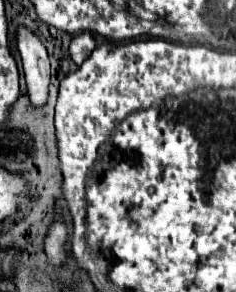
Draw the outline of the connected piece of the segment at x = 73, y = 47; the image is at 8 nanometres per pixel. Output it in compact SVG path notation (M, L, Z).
M81 33L81 35L73 37L73 41L69 45L69 55L75 61L75 65L81 65L91 55L93 49L95 49L93 35L91 33Z

